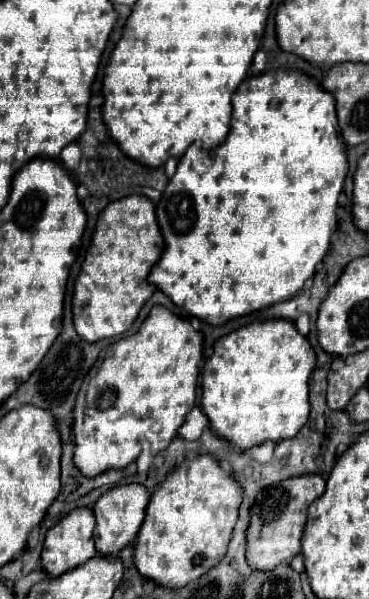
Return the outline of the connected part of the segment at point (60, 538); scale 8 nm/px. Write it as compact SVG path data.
M74 508L46 532L46 542L42 548L42 566L50 576L60 576L94 558L96 554L98 552L94 548L94 512L90 508Z

